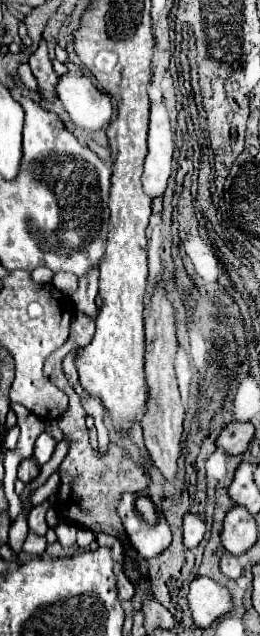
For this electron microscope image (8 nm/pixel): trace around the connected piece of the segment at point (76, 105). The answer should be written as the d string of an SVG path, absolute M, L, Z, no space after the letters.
M64 74L56 82L56 94L70 114L72 122L86 132L106 128L112 118L108 94L102 94L86 74Z

